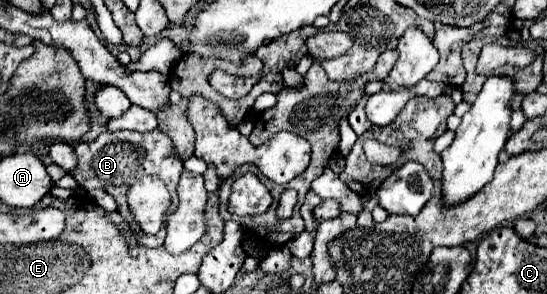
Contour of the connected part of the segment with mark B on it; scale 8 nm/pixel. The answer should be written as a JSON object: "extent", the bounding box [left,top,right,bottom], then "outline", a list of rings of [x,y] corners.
{"extent":[70,127,184,247],"outline":[[[156,127],[148,133],[140,133],[140,131],[102,133],[94,141],[80,143],[76,147],[76,155],[78,155],[78,165],[70,173],[76,179],[76,183],[86,191],[104,189],[106,193],[114,195],[114,199],[118,203],[118,211],[122,213],[122,217],[126,221],[130,221],[130,227],[138,233],[142,245],[146,245],[146,247],[164,245],[164,239],[166,239],[165,226],[156,235],[144,235],[134,221],[134,215],[128,207],[128,201],[126,201],[126,193],[128,193],[128,187],[132,187],[132,183],[136,183],[140,177],[152,175],[152,177],[158,177],[160,181],[166,183],[166,187],[171,193],[173,207],[178,206],[176,185],[178,185],[178,177],[184,171],[184,167],[182,167],[182,161],[176,159],[176,151],[172,151],[172,139],[168,139],[168,135],[162,135],[160,127]]]}

